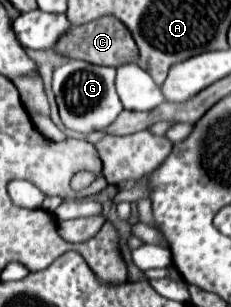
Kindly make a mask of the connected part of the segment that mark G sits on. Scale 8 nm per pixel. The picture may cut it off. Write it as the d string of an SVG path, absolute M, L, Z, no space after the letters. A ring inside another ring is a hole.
M70 59L68 63L60 65L52 77L52 91L56 95L64 127L78 133L92 133L104 131L108 125L112 125L124 109L114 87L114 79L116 79L114 67L100 67L78 59Z

